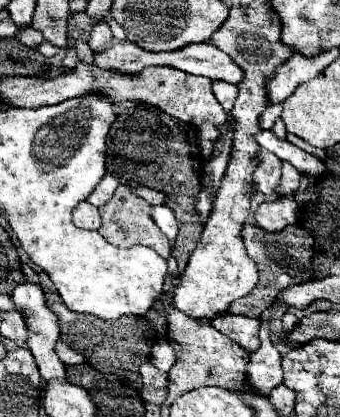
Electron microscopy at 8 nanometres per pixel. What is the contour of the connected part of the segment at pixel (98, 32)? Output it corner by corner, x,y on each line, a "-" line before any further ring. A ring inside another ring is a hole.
103,21
103,23
97,23
97,27
93,27
91,31
91,39
89,39
89,47
93,53
105,49
109,43
111,43
113,35
111,35
111,29
109,25

